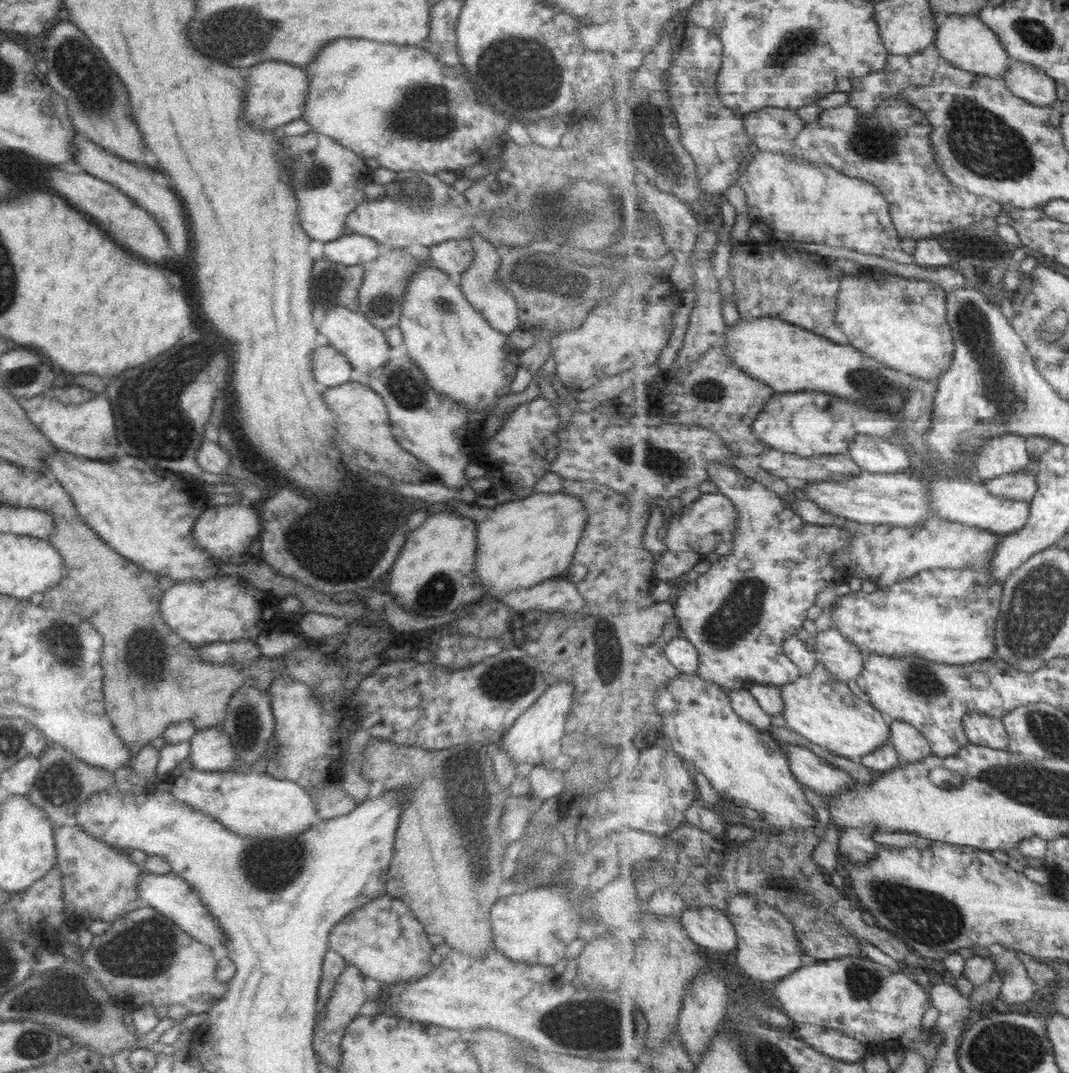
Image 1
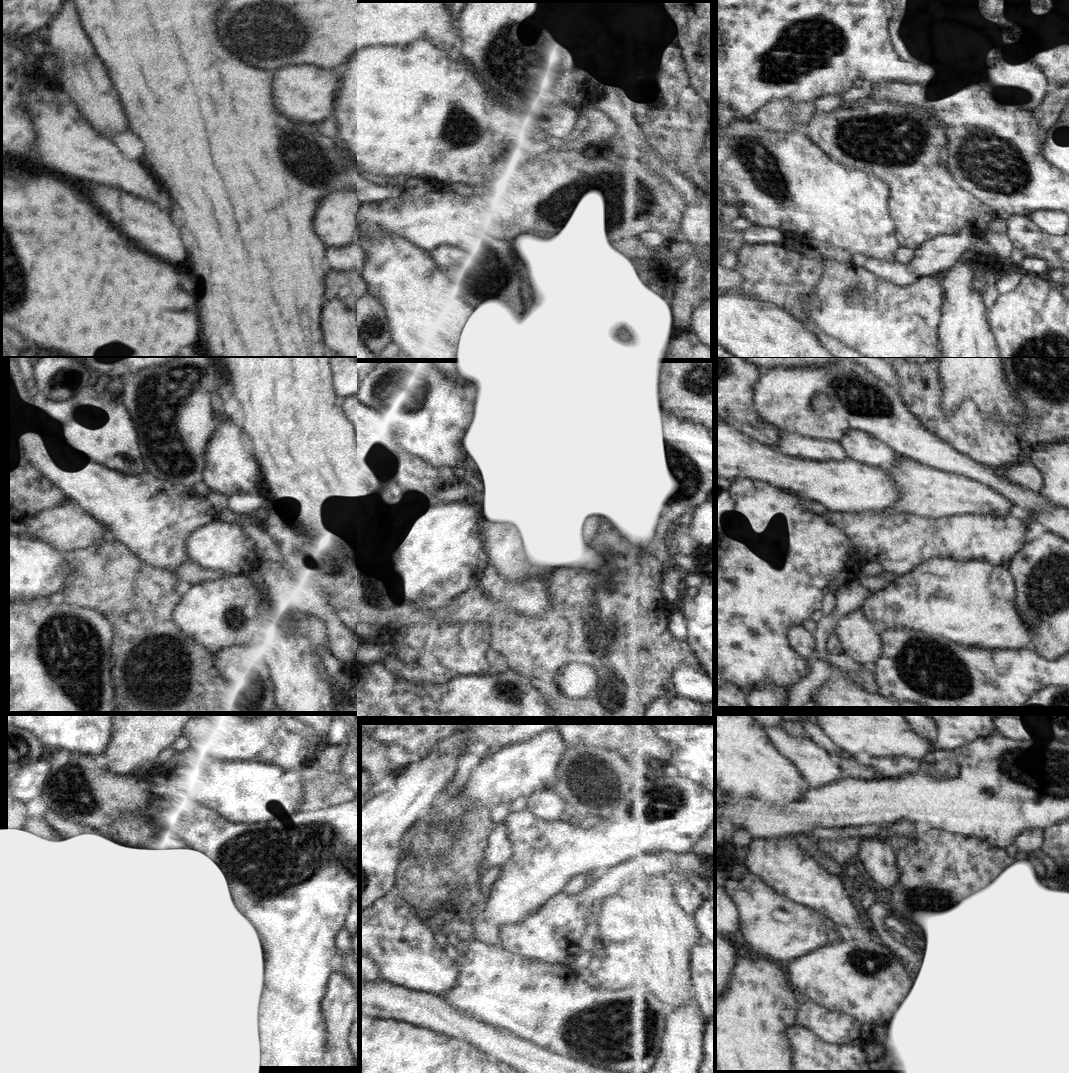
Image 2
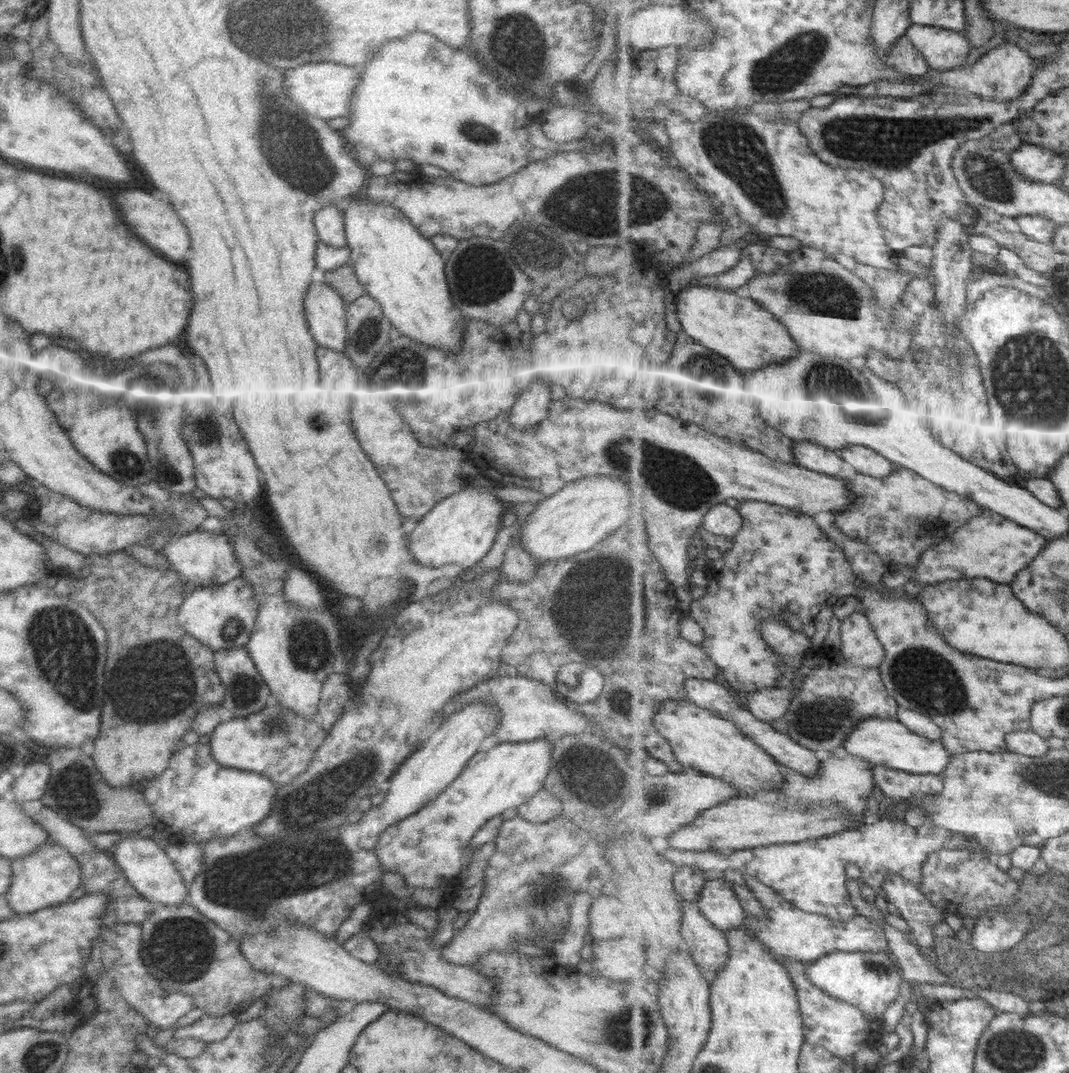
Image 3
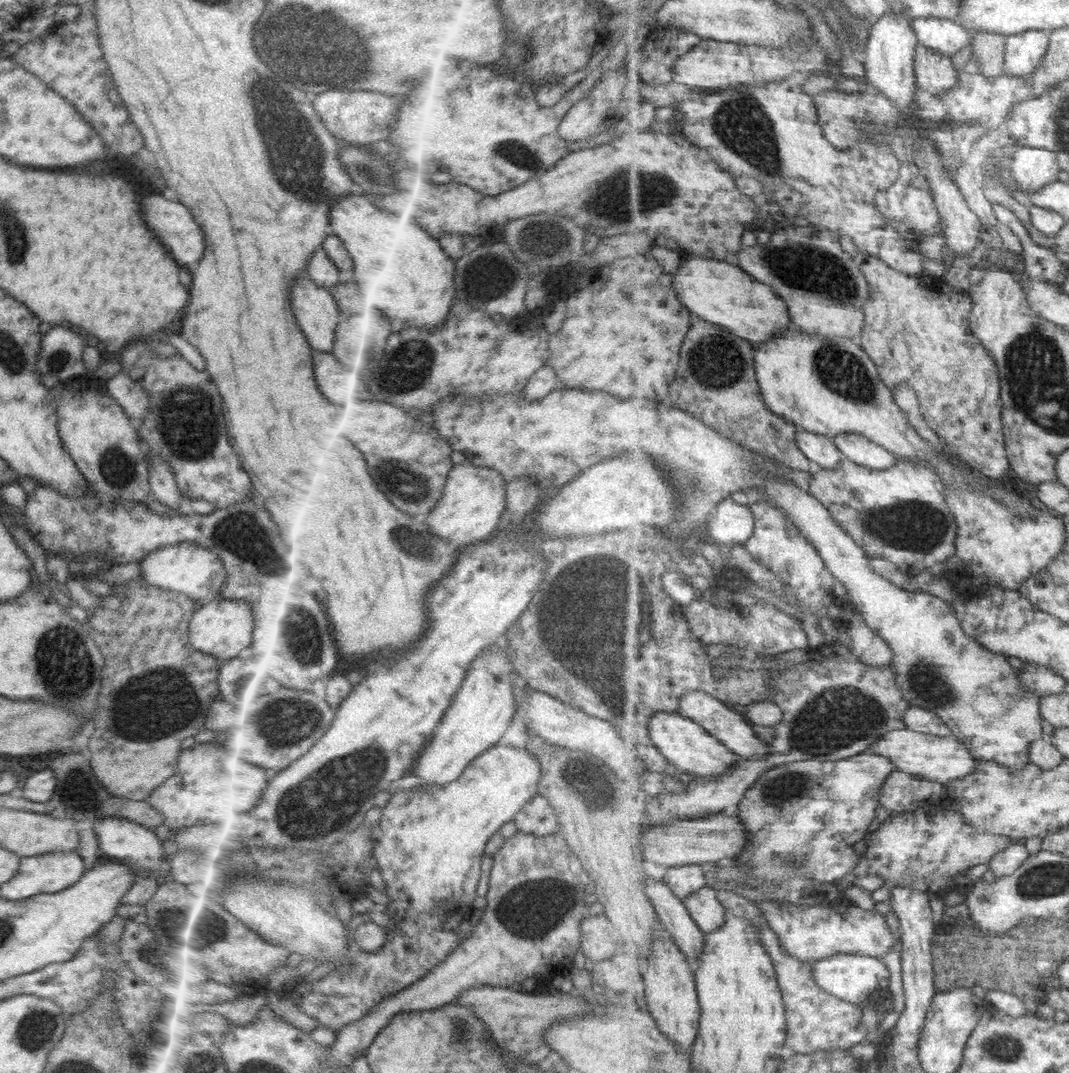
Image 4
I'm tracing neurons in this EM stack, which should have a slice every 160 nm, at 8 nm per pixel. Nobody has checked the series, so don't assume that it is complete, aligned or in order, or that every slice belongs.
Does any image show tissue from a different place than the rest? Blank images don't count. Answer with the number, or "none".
none

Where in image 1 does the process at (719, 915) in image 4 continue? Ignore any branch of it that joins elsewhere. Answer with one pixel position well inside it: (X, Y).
(715, 931)

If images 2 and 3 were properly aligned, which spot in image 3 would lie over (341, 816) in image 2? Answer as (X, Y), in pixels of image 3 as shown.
(338, 828)

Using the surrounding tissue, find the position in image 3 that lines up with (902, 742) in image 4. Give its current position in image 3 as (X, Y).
(900, 738)

